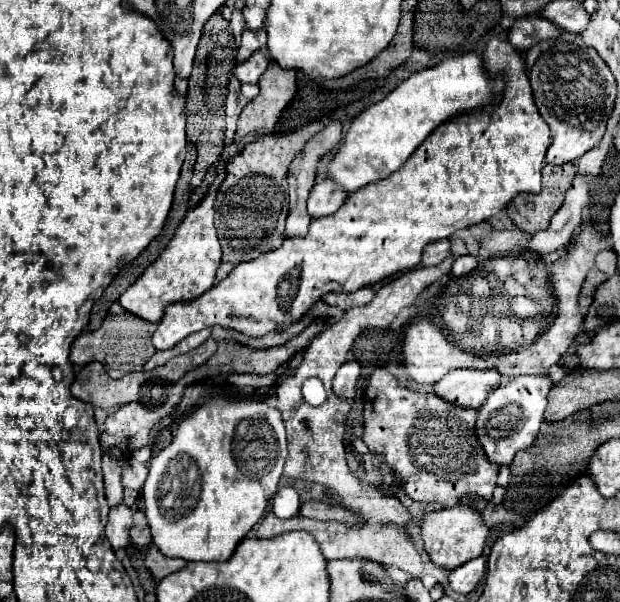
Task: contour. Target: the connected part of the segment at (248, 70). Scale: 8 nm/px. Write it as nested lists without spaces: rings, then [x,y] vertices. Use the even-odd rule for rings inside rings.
[[[255,52],[255,54],[251,54],[251,58],[247,58],[247,62],[237,64],[235,76],[237,76],[241,82],[257,84],[257,82],[259,82],[259,76],[267,70],[267,66],[269,66],[267,56],[265,56],[263,52]]]

